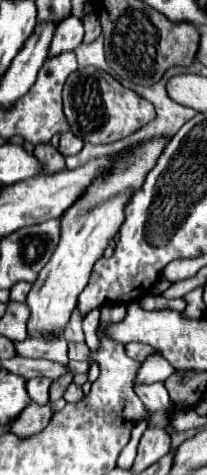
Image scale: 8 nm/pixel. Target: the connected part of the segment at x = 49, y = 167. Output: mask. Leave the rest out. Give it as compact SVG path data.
M36 145L34 155L36 155L36 159L42 163L42 173L44 173L44 175L46 175L46 173L52 175L54 171L66 169L64 157L62 157L52 145Z

